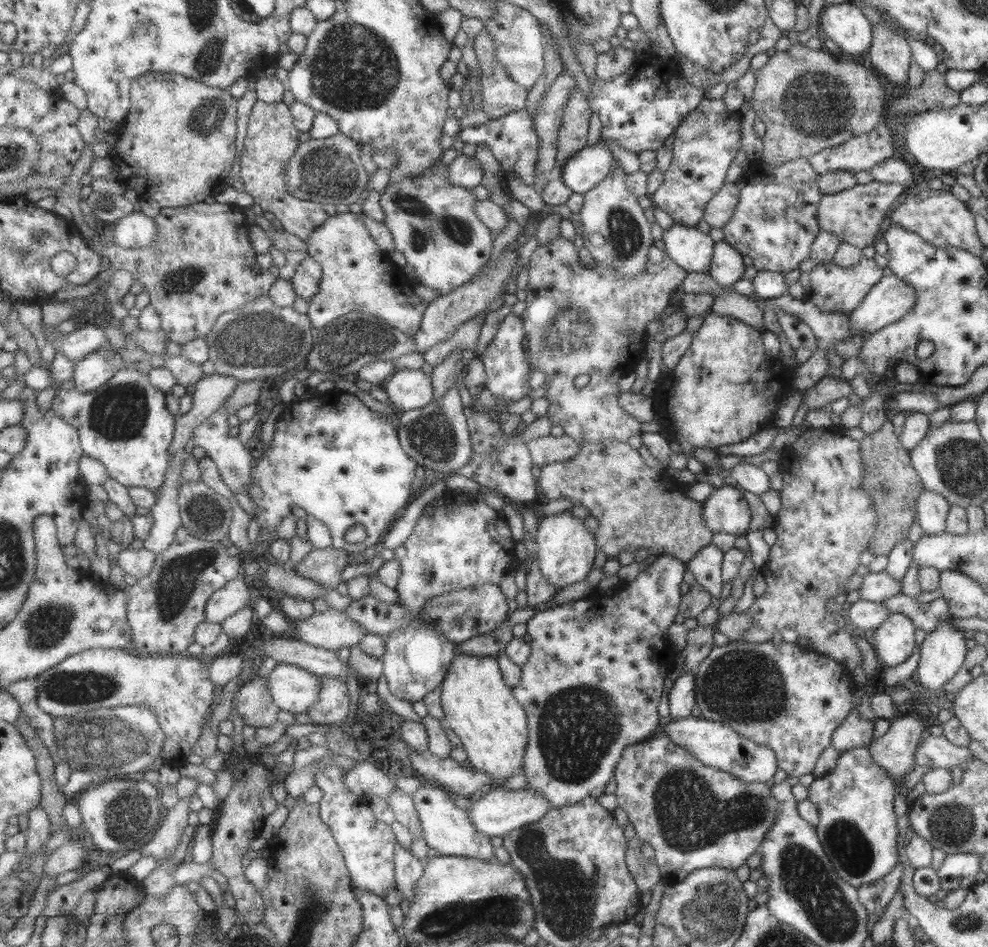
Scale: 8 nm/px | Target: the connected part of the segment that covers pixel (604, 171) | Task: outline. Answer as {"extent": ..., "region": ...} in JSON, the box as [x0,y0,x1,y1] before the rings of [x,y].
{"extent":[559,142,615,194],"region":[[[598,142],[582,148],[568,158],[559,177],[573,192],[587,194],[589,189],[612,173],[613,165],[615,160],[612,159],[609,149]]]}

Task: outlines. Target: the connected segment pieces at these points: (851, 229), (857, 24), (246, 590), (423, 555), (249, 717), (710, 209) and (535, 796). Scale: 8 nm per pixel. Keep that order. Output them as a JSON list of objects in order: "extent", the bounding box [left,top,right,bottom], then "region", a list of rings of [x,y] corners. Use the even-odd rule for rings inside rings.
[{"extent":[816,179,907,248],"region":[[[872,179],[867,184],[857,184],[833,194],[822,194],[817,203],[816,219],[820,230],[830,232],[839,242],[847,242],[857,248],[873,244],[885,227],[892,207],[907,188],[900,184],[887,184]]]},{"extent":[818,2,872,57],"region":[[[849,2],[824,5],[818,16],[819,33],[830,38],[842,53],[856,57],[866,52],[872,37],[872,24]]]},{"extent":[205,575,257,624],"region":[[[244,575],[228,582],[209,599],[205,620],[211,623],[222,624],[233,614],[247,607],[252,607],[257,591],[249,586]]]},{"extent":[388,488,515,614],"region":[[[479,488],[478,491],[460,491],[460,490],[449,490],[445,489],[441,497],[434,499],[429,504],[427,504],[422,510],[422,515],[420,516],[418,522],[415,525],[414,532],[406,539],[406,541],[399,545],[393,550],[388,556],[396,558],[402,566],[403,574],[401,575],[399,584],[396,586],[397,592],[399,593],[398,604],[404,606],[406,610],[410,610],[413,613],[414,610],[421,614],[428,602],[431,602],[436,596],[445,594],[455,590],[463,590],[465,588],[472,588],[473,586],[478,586],[481,584],[487,584],[491,582],[493,584],[501,584],[501,578],[503,574],[507,574],[513,568],[513,558],[515,558],[515,538],[513,538],[513,532],[511,532],[511,524],[507,522],[502,511],[497,511],[495,508],[491,508],[481,494]],[[426,572],[430,572],[432,575],[431,580],[425,579]]]},{"extent":[235,676,282,729],"region":[[[255,676],[237,694],[235,710],[249,726],[269,729],[279,720],[282,708],[275,704],[268,682],[267,676]]]},{"extent":[702,183,738,228],"region":[[[723,183],[723,186],[707,201],[703,209],[702,221],[710,228],[722,228],[731,218],[738,201],[738,186]]]},{"extent":[467,786,553,838],"region":[[[529,786],[517,790],[492,787],[491,791],[471,804],[467,814],[469,814],[469,820],[473,820],[473,824],[480,832],[489,834],[491,837],[505,838],[514,830],[540,822],[553,808],[553,803],[548,801],[544,794],[534,791]]]}]

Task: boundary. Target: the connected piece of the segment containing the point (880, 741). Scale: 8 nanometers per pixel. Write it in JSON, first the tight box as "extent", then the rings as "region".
{"extent":[866,715,927,784],"region":[[[897,715],[887,731],[866,746],[871,758],[900,784],[915,766],[916,748],[927,732],[924,721],[911,715]]]}

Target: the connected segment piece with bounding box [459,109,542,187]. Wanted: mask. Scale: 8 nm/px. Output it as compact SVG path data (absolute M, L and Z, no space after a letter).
M523 109L498 119L489 120L476 127L465 127L459 132L459 136L464 143L485 144L502 165L501 170L517 173L533 187L536 183L537 161L539 161L540 143L542 142L534 127L535 123L530 120L529 111Z

